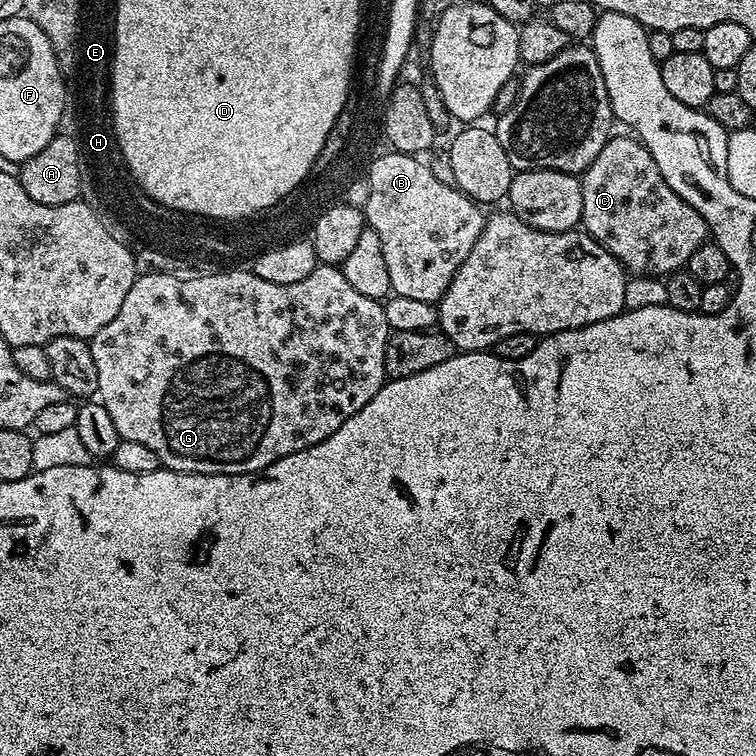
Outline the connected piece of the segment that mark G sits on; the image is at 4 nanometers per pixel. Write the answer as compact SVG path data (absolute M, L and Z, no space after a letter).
M320 264L310 274L306 274L306 278L300 278L298 282L290 282L289 284L266 282L266 278L258 278L258 274L254 274L250 270L244 270L244 272L208 272L205 276L188 276L185 280L180 276L171 276L170 273L164 272L168 270L158 271L162 272L148 272L145 276L144 273L137 275L134 286L130 286L130 294L126 294L118 314L114 314L114 319L106 322L106 326L102 326L102 330L98 330L98 334L92 336L90 343L92 345L92 353L94 354L94 367L98 369L98 400L104 404L107 413L110 414L111 421L114 422L120 439L138 442L149 450L154 450L154 454L158 454L160 463L165 469L174 472L197 472L207 476L247 476L249 474L259 474L274 462L278 462L278 458L286 458L286 454L294 454L298 450L306 450L310 446L330 438L330 434L334 434L334 430L338 430L338 426L342 426L342 422L346 422L346 418L358 414L358 410L362 410L362 406L366 406L366 402L370 402L370 398L374 398L374 394L378 394L378 390L386 382L384 351L386 350L385 343L390 335L390 327L388 328L388 316L384 313L383 307L385 305L374 298L366 298L366 294L361 294L360 291L354 290L354 286L350 286L350 282L346 282L344 273L339 267L331 264Z

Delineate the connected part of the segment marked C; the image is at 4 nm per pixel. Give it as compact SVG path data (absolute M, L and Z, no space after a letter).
M635 135L612 136L604 140L598 158L594 158L592 165L579 177L582 190L582 221L583 231L595 238L599 244L629 273L638 276L667 277L669 274L679 272L688 263L688 259L699 247L709 239L708 223L662 178L662 170L658 170L658 162L646 150L646 146L636 139Z

